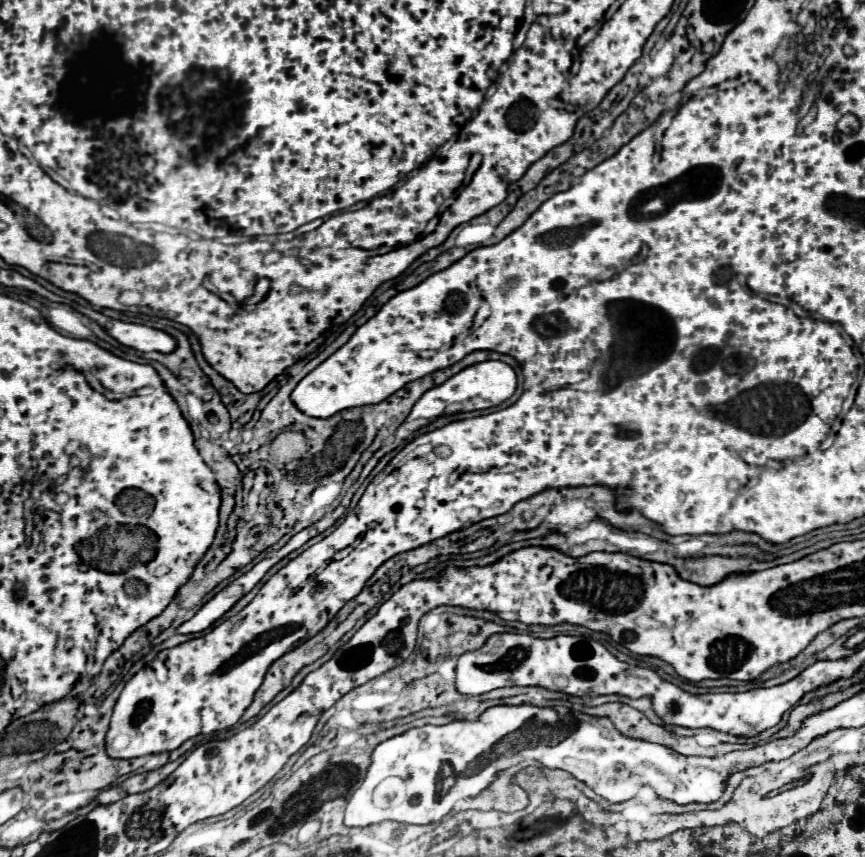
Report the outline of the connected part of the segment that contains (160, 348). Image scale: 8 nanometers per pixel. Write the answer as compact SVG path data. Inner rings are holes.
M114 320L114 324L110 324L106 330L120 344L130 346L130 348L140 350L140 352L170 354L176 350L176 340L170 334L156 330L156 328L150 328L150 326L144 326L144 324L130 324L130 322Z

